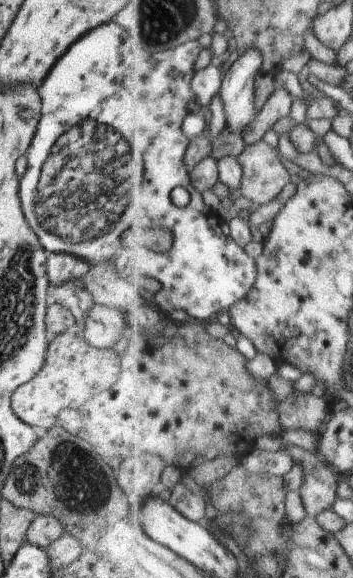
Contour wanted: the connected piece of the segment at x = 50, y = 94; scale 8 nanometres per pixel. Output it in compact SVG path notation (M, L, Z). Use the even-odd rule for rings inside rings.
M115 21L91 29L87 35L79 37L69 46L69 49L59 57L59 63L51 67L51 73L47 73L43 83L39 85L42 101L41 121L37 125L33 143L29 145L27 151L29 167L21 179L21 193L19 193L23 213L25 218L29 219L33 231L39 236L46 251L65 252L86 259L90 267L109 260L116 267L118 283L131 284L146 278L158 278L164 288L151 299L164 314L182 309L190 317L201 321L215 316L228 316L229 310L243 301L255 287L255 282L258 280L258 265L257 259L251 257L235 241L232 234L225 235L222 217L205 203L203 192L195 187L191 169L186 162L186 155L193 140L185 135L183 123L191 113L189 103L193 100L197 103L192 83L193 77L197 75L197 64L204 50L203 45L201 41L193 40L175 49L155 53L145 49L123 51L121 49L123 41L125 41L125 29L119 27ZM83 120L93 120L111 126L127 140L130 154L135 156L141 154L148 164L144 167L145 179L141 183L141 193L131 191L131 217L127 217L125 211L125 217L115 219L115 227L111 227L107 233L87 241L71 243L71 240L63 239L42 226L34 211L34 198L36 199L38 194L38 182L43 164L49 157L54 143ZM177 187L184 187L189 191L191 201L187 206L175 205L173 189Z

